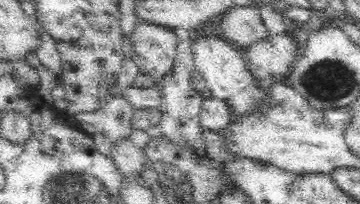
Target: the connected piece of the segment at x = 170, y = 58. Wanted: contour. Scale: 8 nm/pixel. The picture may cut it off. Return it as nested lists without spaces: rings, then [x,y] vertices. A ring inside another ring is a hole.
[[[136,22],[130,37],[131,58],[138,72],[148,74],[157,85],[172,71],[176,59],[177,37],[173,30]]]

